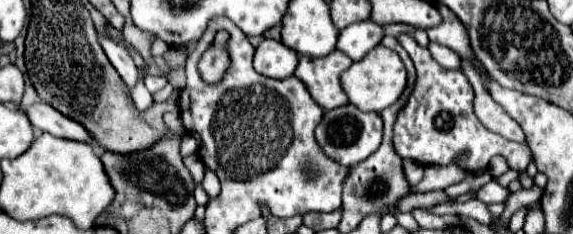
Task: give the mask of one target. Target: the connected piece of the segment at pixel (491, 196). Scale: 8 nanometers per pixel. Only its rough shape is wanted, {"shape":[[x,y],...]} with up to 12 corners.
{"shape":[[488,182],[476,192],[486,204],[506,202],[510,190]]}

